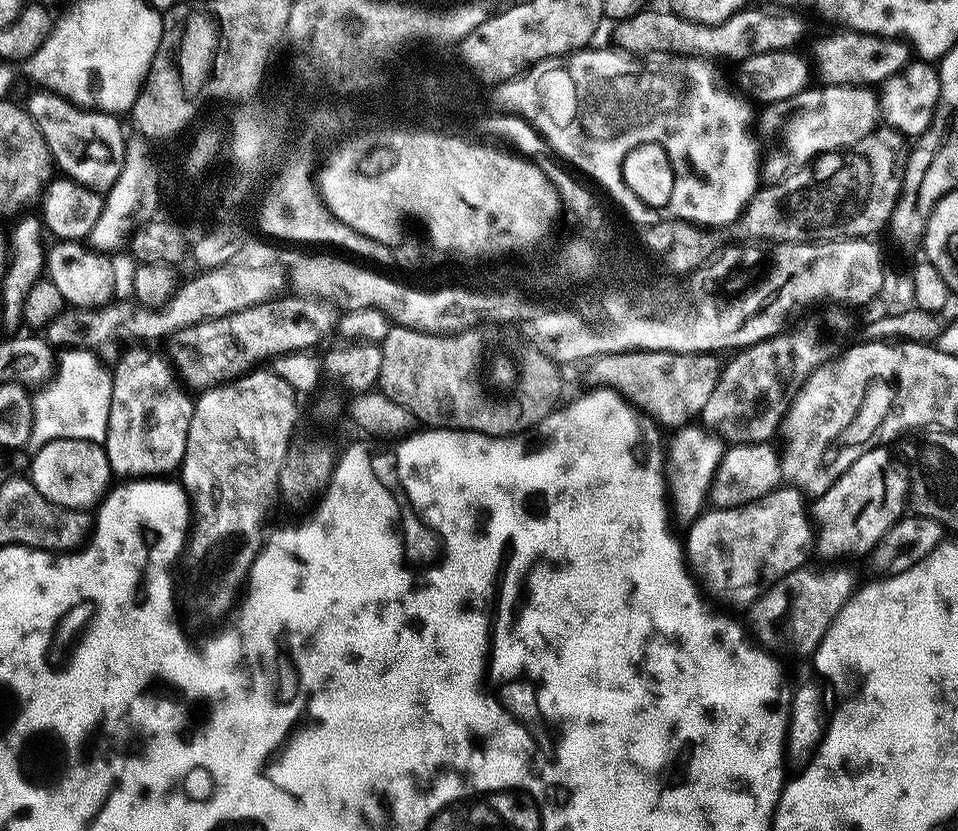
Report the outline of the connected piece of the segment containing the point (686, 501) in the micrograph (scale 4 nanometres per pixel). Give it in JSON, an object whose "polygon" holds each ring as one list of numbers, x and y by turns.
{"polygon":[[681,426,671,433,672,441,666,444,666,483,670,504,677,521,691,522,705,511,710,496,712,479,722,462,726,444,715,431,704,426]]}

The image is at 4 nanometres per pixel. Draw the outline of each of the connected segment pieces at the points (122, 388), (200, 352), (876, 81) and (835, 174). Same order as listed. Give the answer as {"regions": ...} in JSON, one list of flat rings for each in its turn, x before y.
{"regions":[[[148,346,129,348,111,371,110,418,104,443,107,458,113,475,120,478,166,476,177,471,184,460,195,403,180,386,173,363,162,352]],[[286,294,267,304,256,304,242,312,221,319,205,320,182,332,175,332,167,341,167,353,178,364,180,362,188,378,187,385,195,390,203,390,253,371,263,365,260,364,263,360,266,362,290,352,315,349,315,344,332,332,333,305,319,298,295,295,288,297]],[[840,30,842,32,836,33,834,36,826,36,822,40,818,41,816,44,816,60,814,56,814,62,820,66,820,72,824,78,823,83,825,85,831,86,834,84,854,84,857,86,879,86,884,83,885,80,891,78,894,74,898,74,903,71,904,68,908,67,910,63,910,57,908,57,908,52,910,53,910,48,903,39,893,38,891,36,871,36,869,32,854,32,851,30]],[[880,126,852,148,824,152,815,160,792,170,785,180,780,180,769,188,761,187,745,206,738,228,756,240,772,240,773,245,875,237,875,232,891,221,892,211,900,197,900,189,906,183,904,167,908,164,908,144,909,141,902,133]]]}

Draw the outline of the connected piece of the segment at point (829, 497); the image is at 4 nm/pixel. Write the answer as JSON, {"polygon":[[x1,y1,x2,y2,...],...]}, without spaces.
{"polygon":[[877,446,870,449,822,495,815,497,810,512,814,517,815,531,818,533,814,540,817,553,820,551,824,556,856,556,859,552,871,553,876,543,905,515,908,504,908,477,901,469,900,472,896,469,891,454,884,448,887,447]]}

